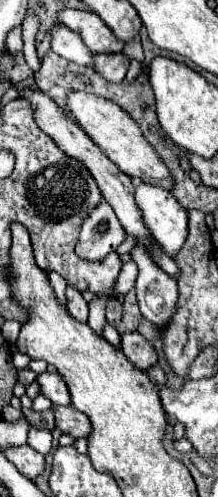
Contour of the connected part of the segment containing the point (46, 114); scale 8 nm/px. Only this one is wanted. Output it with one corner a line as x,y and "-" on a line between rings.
22,89
22,93
24,93
22,97
30,103
30,107
32,107
32,111
34,111
34,121
36,121
36,125
38,125
44,133
48,133
48,137
52,137
54,143
56,143
68,157
74,157
76,161
80,161
80,163
90,171
90,175
94,177
94,181
96,181
96,185
98,185
98,189
100,189
100,193
102,193
102,199
110,201
116,217
118,217
118,221
122,223
122,227
126,229
126,233
128,233
130,237
134,237
136,243
144,245
144,247
150,251
150,243
152,243
154,239
150,237
148,229
146,229
144,223
142,223
142,217
138,215
140,211
136,209
136,203
134,203
134,187
132,187
132,183
130,183
130,177
128,177
126,173
122,173
122,171
92,143
92,139
70,119
70,115
68,115
64,109
58,109
58,105
54,105
54,101
50,101
50,97
46,97
46,93
36,91
36,89

